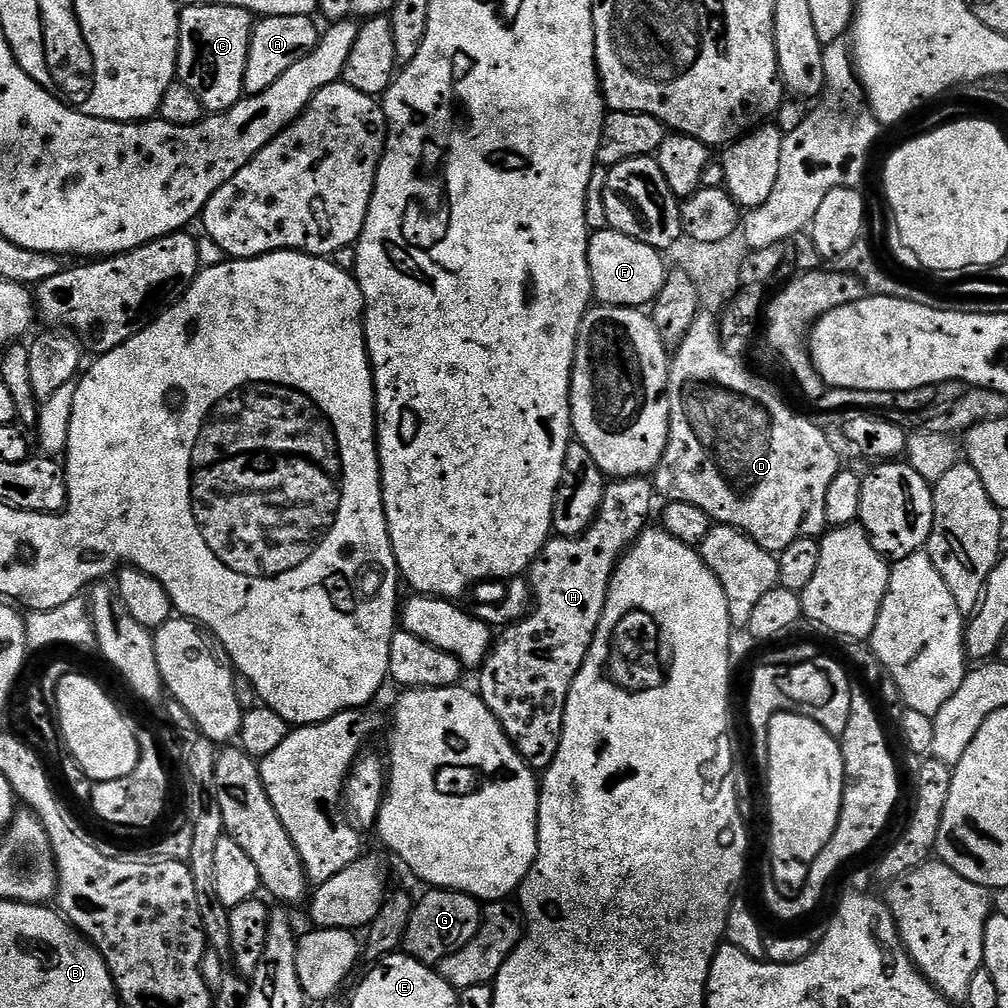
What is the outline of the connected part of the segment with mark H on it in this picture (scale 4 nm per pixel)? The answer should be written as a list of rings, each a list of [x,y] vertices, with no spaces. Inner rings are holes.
[[[648,476],[616,478],[604,489],[602,506],[591,526],[580,536],[556,536],[549,539],[536,555],[526,579],[532,585],[534,607],[523,620],[509,624],[499,633],[492,651],[478,669],[480,688],[478,694],[486,702],[490,714],[498,718],[506,738],[518,754],[533,768],[543,770],[554,762],[564,729],[564,707],[570,686],[586,662],[586,654],[594,642],[598,622],[604,613],[608,597],[608,583],[616,573],[621,556],[636,543],[640,533],[649,527],[648,515],[652,512],[652,499],[658,493]]]

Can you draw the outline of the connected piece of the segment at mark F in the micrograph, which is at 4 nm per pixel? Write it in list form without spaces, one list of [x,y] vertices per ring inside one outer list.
[[[592,232],[588,238],[588,265],[593,297],[610,308],[639,308],[651,305],[658,298],[666,275],[665,257],[661,249],[646,246],[621,232]]]

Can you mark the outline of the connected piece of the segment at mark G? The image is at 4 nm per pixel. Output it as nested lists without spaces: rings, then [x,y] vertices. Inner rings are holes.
[[[428,890],[424,897],[415,901],[410,922],[406,926],[406,934],[402,945],[403,951],[429,966],[439,966],[450,954],[462,950],[480,925],[482,915],[481,901],[465,892],[449,892],[447,890]]]

